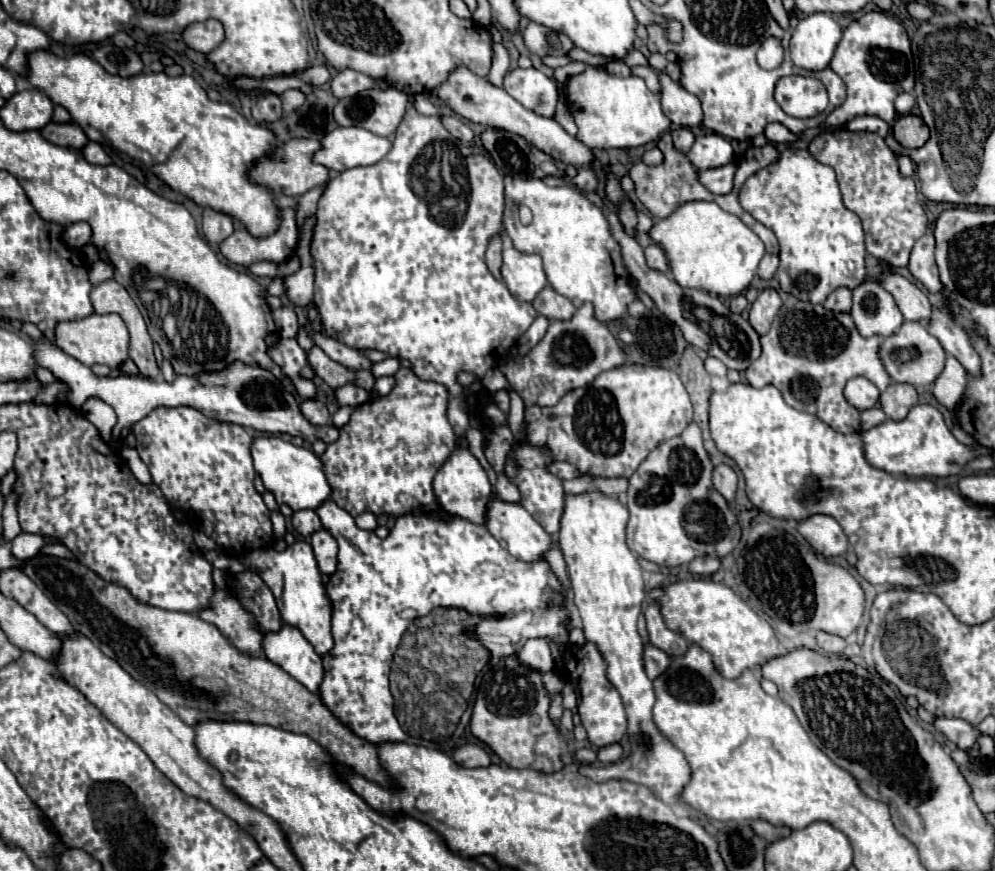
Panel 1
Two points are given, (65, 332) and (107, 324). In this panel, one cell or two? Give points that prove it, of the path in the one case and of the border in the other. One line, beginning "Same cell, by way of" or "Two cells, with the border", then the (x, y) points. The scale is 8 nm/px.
Same cell, by way of (109, 327)

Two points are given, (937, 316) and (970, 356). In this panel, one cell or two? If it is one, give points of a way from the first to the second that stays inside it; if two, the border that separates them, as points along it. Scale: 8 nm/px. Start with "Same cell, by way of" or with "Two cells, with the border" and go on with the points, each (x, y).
Same cell, by way of (949, 324)

